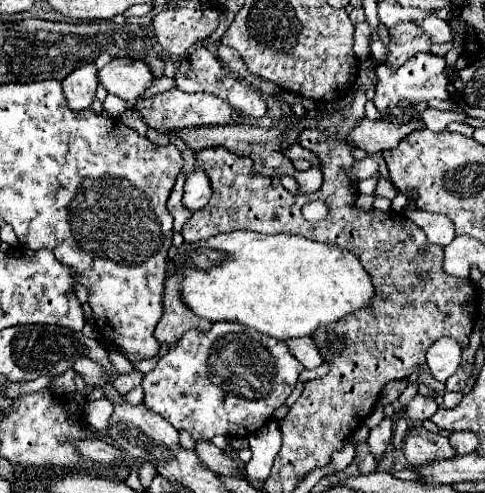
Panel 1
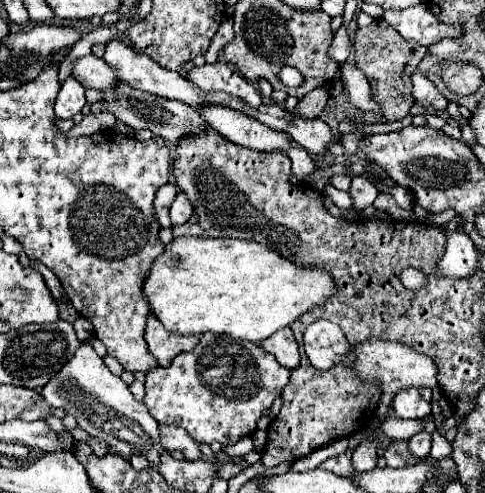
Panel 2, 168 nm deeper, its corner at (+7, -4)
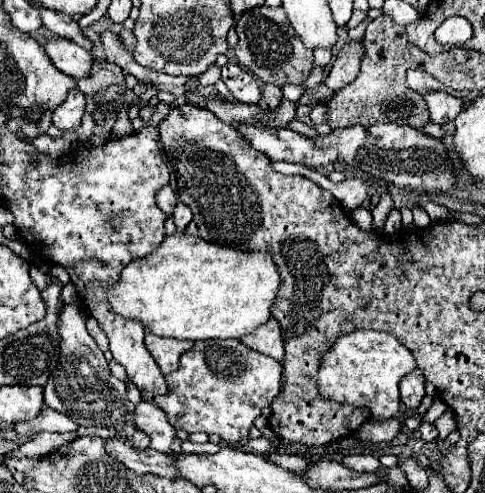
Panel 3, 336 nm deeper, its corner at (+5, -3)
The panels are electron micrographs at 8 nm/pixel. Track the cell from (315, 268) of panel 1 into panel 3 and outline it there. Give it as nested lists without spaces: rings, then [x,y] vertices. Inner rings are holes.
[[[176,232],[166,236],[156,252],[130,262],[108,300],[124,318],[142,320],[156,336],[178,340],[242,338],[272,316],[282,276],[272,256],[262,250],[238,250],[212,244],[198,236]]]

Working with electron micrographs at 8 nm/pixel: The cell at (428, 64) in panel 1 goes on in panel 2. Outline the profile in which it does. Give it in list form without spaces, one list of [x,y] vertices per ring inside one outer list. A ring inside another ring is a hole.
[[[414,73],[414,75],[412,75],[412,83],[414,83],[412,95],[414,95],[414,99],[416,99],[418,103],[422,103],[422,105],[426,105],[426,107],[430,107],[430,109],[434,109],[434,111],[446,113],[448,99],[436,89],[436,85],[434,85],[430,79],[426,79],[426,77],[420,75],[420,73]]]

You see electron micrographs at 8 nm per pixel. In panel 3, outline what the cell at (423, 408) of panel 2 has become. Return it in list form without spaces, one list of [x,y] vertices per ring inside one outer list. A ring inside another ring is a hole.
[[[420,370],[402,378],[400,382],[400,398],[406,408],[418,408],[424,398],[424,376]]]

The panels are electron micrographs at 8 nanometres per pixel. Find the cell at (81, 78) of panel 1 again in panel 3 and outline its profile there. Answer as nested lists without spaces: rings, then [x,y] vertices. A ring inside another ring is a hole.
[[[70,90],[66,100],[54,110],[52,124],[62,130],[76,130],[86,110],[86,98],[80,90]]]

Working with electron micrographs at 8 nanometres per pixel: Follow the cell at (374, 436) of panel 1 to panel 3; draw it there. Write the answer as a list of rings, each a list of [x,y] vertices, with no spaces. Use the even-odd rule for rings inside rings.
[[[352,454],[352,456],[346,456],[342,464],[346,464],[356,472],[376,472],[380,468],[378,458],[372,454]]]

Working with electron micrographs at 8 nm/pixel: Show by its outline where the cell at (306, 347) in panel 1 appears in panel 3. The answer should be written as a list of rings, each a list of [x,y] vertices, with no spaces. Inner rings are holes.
[[[270,318],[262,328],[258,328],[258,332],[252,332],[250,336],[244,336],[242,342],[266,356],[276,358],[278,362],[284,360],[284,340],[282,340],[282,332],[280,332],[280,324],[278,320]]]

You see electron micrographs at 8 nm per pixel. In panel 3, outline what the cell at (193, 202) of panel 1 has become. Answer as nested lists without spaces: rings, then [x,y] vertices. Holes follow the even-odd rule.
[[[178,202],[176,208],[174,208],[172,218],[174,218],[176,228],[178,228],[180,232],[184,232],[184,228],[186,228],[186,226],[190,224],[190,220],[192,220],[192,212],[190,212],[190,208],[188,208],[184,202]]]

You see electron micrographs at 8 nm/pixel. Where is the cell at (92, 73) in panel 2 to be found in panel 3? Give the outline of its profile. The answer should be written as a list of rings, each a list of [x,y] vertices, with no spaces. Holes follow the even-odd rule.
[[[54,38],[44,46],[44,50],[50,56],[52,64],[60,72],[72,76],[74,80],[88,78],[92,74],[92,64],[94,64],[92,54],[86,48],[74,44],[72,40]]]

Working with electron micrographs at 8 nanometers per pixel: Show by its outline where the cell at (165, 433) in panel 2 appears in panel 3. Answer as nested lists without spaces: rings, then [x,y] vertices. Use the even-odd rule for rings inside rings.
[[[140,402],[136,406],[136,426],[150,436],[150,446],[158,452],[170,452],[176,440],[176,430],[168,424],[164,410],[152,402]]]

